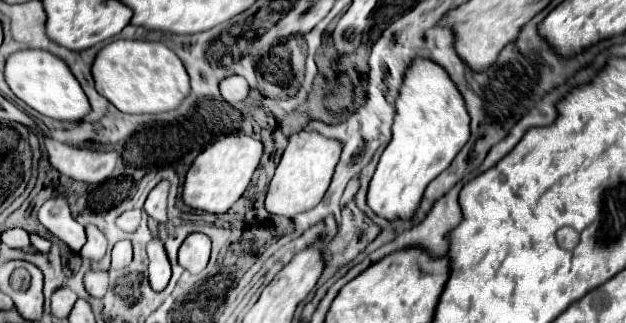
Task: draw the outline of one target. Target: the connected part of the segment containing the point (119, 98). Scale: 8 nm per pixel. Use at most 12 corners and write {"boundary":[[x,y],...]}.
{"boundary":[[114,40],[92,78],[124,114],[160,114],[190,94],[162,42]]}

